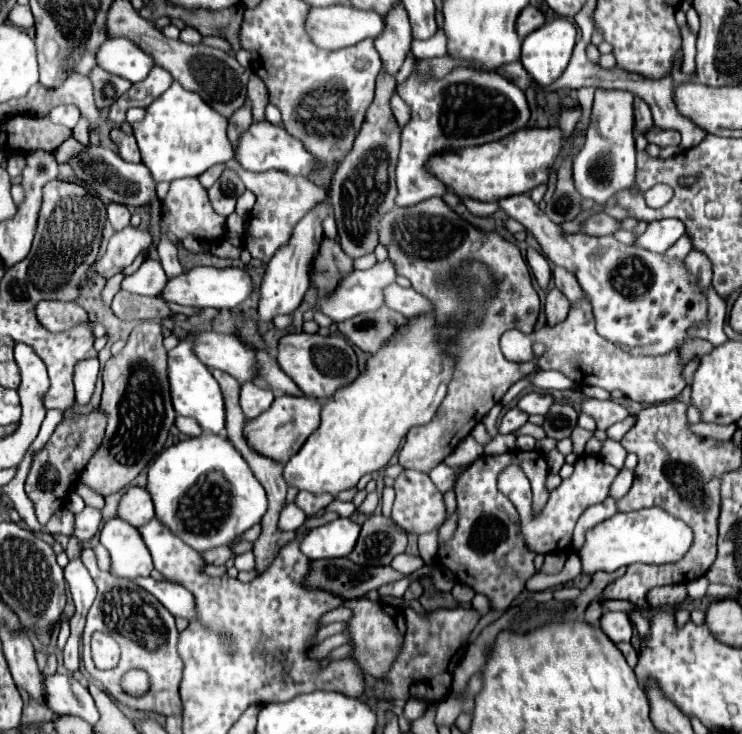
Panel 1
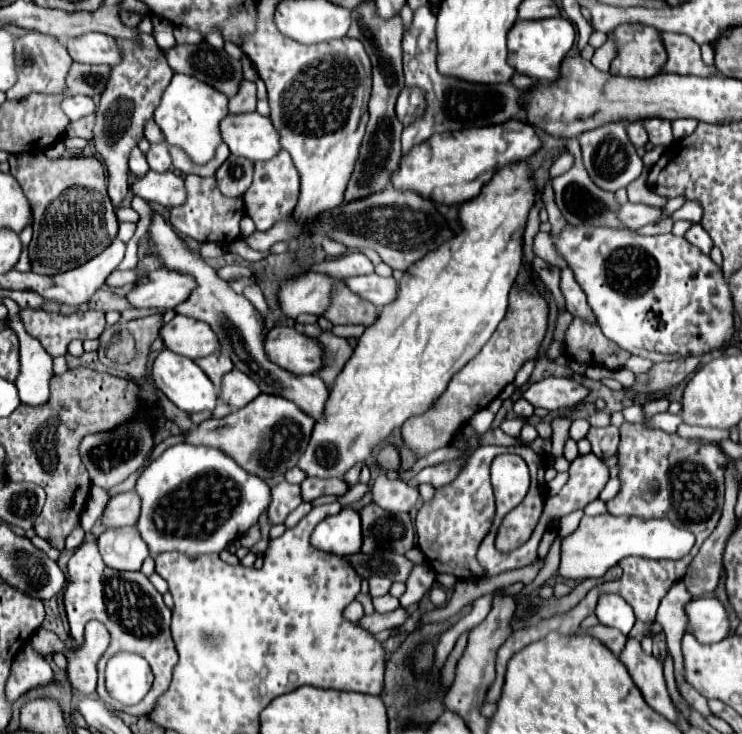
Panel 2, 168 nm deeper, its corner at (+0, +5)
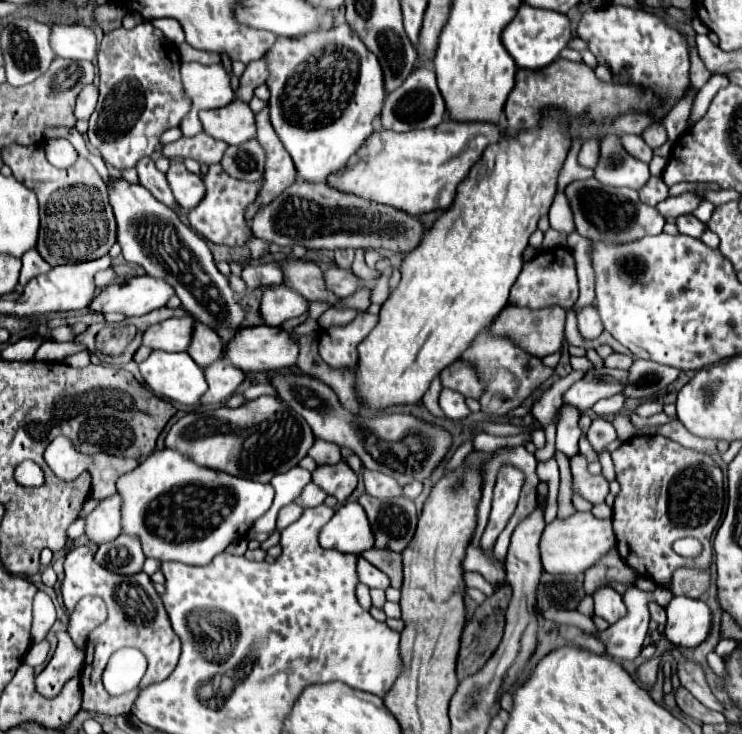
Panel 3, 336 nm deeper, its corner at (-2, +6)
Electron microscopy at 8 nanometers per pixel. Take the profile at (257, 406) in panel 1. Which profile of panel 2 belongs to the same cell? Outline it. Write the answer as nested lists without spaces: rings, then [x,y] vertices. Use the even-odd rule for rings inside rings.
[[[232,369],[222,377],[222,387],[218,393],[218,399],[222,403],[226,403],[234,409],[240,409],[240,407],[248,405],[252,399],[256,399],[256,395],[260,395],[260,389],[242,371]]]

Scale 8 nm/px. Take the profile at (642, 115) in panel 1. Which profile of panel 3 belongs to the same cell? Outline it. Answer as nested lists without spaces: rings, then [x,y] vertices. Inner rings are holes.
[[[620,134],[620,142],[622,146],[638,160],[642,162],[650,162],[652,160],[652,150],[646,146],[646,142],[642,140],[642,136],[636,134]]]

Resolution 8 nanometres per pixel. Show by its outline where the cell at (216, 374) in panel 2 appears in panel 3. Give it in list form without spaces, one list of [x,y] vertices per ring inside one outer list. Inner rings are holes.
[[[198,322],[194,328],[194,338],[188,348],[188,354],[198,366],[206,368],[224,358],[224,342],[218,338],[214,330]]]

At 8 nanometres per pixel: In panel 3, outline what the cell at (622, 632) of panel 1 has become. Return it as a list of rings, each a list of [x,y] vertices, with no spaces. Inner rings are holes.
[[[602,588],[598,594],[594,592],[594,614],[604,618],[608,624],[616,624],[626,616],[624,598],[618,592],[612,592],[612,588]]]

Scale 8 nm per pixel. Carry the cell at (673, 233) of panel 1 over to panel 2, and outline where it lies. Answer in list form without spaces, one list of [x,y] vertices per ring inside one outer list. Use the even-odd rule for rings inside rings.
[[[686,201],[678,211],[674,211],[672,219],[674,221],[686,219],[690,223],[700,223],[700,219],[702,219],[702,205],[698,201]]]

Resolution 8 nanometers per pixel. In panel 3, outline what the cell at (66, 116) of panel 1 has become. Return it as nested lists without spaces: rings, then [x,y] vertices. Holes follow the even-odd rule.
[[[94,84],[86,86],[86,90],[82,90],[76,99],[74,116],[78,120],[88,120],[90,114],[94,112],[94,106],[96,106],[96,100],[98,100],[98,89]],[[86,90],[94,90],[94,94],[88,94]]]

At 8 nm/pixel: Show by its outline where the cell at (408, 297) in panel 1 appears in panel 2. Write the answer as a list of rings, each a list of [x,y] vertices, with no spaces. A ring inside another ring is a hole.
[[[376,273],[370,275],[356,275],[356,277],[346,277],[344,279],[346,287],[360,295],[362,299],[374,303],[378,309],[390,303],[396,297],[398,291],[398,281],[394,277],[380,277]]]

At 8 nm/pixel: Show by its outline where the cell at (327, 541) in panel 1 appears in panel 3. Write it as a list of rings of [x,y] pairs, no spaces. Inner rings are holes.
[[[346,502],[336,510],[332,520],[320,530],[320,544],[342,552],[360,554],[374,546],[374,536],[366,512],[358,502]]]

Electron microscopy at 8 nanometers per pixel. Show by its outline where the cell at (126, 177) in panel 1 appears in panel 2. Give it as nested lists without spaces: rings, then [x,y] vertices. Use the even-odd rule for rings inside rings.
[[[148,171],[144,177],[138,177],[134,181],[132,193],[148,203],[160,203],[164,207],[178,207],[186,201],[184,179],[172,171]]]

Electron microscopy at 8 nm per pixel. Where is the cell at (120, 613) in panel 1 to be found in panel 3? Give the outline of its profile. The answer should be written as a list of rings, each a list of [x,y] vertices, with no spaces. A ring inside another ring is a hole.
[[[78,546],[78,548],[70,550],[66,556],[66,562],[64,562],[64,572],[66,572],[66,576],[62,582],[62,598],[64,598],[64,606],[68,612],[74,610],[74,606],[80,602],[80,598],[84,598],[88,594],[100,596],[108,608],[106,622],[100,624],[98,628],[94,628],[90,632],[90,638],[86,640],[86,662],[84,662],[84,670],[80,676],[82,708],[86,708],[90,712],[106,714],[106,716],[130,714],[134,700],[138,698],[138,692],[130,692],[130,694],[114,698],[104,690],[100,676],[102,676],[102,670],[104,670],[108,658],[118,648],[124,648],[124,646],[138,648],[148,660],[146,684],[142,684],[140,688],[162,682],[164,678],[170,676],[170,672],[176,668],[176,662],[180,656],[180,638],[176,636],[176,632],[170,626],[162,598],[156,594],[152,580],[146,572],[138,572],[134,576],[114,574],[114,572],[98,566],[98,562],[94,562],[94,550],[90,546]]]

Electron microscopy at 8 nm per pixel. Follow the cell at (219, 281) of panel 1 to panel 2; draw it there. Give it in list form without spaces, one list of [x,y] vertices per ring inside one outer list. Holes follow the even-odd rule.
[[[156,269],[140,279],[140,283],[126,293],[126,299],[138,309],[174,309],[178,303],[188,299],[194,285],[196,283],[190,275],[184,277],[176,271]]]

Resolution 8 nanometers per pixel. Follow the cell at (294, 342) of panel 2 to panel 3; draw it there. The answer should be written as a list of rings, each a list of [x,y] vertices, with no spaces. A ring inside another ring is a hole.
[[[266,324],[256,326],[256,328],[244,328],[230,342],[230,346],[226,346],[226,358],[230,358],[230,362],[234,366],[238,366],[244,374],[294,368],[298,362],[298,354],[300,354],[300,348],[288,332],[284,332],[282,328],[276,328],[276,326],[266,326]]]

